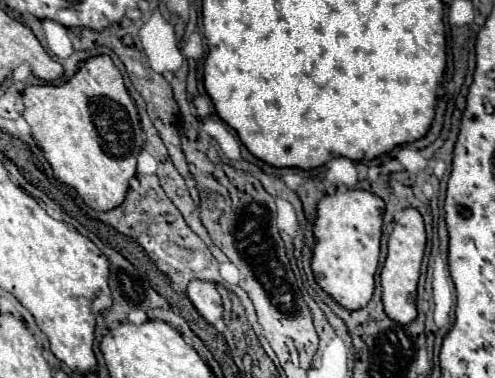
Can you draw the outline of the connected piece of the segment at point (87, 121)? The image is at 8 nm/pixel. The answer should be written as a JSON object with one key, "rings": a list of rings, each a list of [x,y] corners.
{"rings":[[[105,54],[87,58],[71,80],[59,86],[53,86],[53,84],[27,86],[21,92],[21,98],[25,104],[23,118],[31,126],[31,134],[37,140],[39,148],[43,150],[45,158],[49,160],[55,178],[67,186],[73,186],[77,194],[93,210],[103,212],[103,210],[111,210],[119,206],[119,202],[123,202],[125,198],[125,192],[129,190],[129,178],[135,176],[137,154],[141,152],[143,140],[141,140],[141,124],[139,124],[137,108],[113,60]]]}

